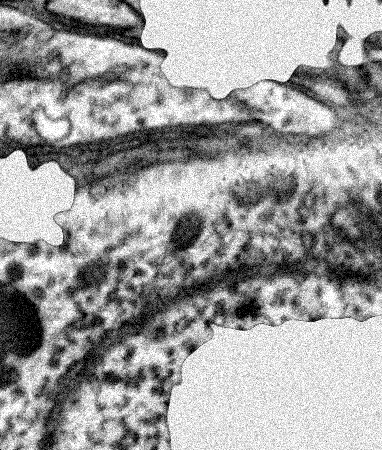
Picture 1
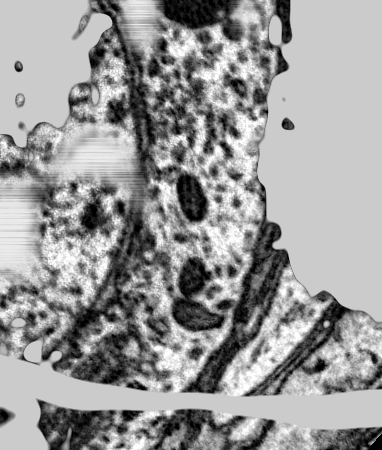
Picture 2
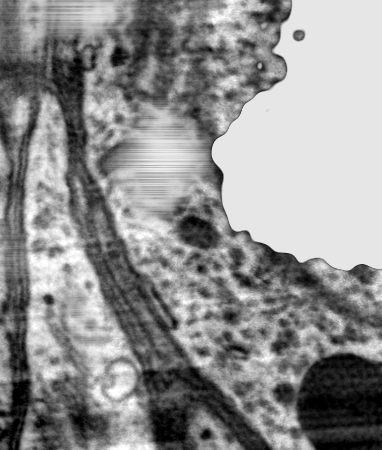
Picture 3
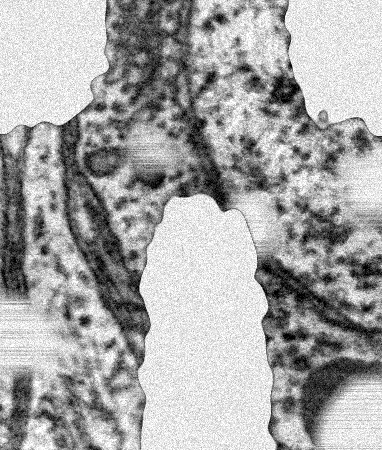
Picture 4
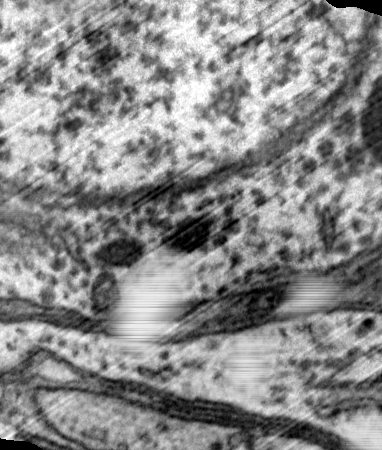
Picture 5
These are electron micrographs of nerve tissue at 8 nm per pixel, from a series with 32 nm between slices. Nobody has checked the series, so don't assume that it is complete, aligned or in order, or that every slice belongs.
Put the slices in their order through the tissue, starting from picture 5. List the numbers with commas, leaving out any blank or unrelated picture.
5, 4, 3, 2, 1

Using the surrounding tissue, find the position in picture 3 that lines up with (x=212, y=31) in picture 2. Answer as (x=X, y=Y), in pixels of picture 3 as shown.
(x=297, y=377)

